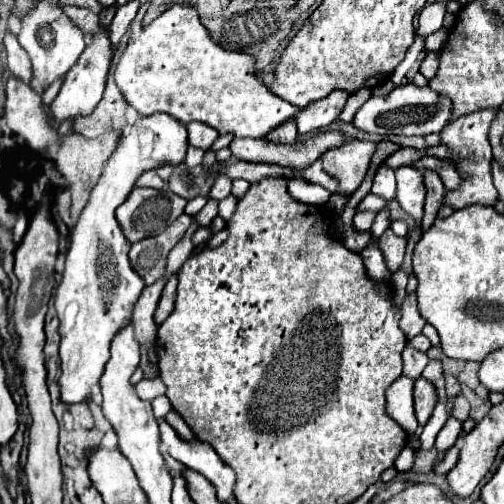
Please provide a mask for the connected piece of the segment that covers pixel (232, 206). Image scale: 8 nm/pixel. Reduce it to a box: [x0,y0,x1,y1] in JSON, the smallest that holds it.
[220,196,236,220]

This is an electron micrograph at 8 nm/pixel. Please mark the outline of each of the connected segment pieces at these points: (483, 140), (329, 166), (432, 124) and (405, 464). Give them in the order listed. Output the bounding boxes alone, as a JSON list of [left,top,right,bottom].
[[442,108,498,208],[322,140,376,194],[352,84,450,136],[394,444,414,470]]

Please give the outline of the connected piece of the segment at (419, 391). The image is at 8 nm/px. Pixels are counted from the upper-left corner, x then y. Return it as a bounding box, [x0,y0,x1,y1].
[414,378,436,424]

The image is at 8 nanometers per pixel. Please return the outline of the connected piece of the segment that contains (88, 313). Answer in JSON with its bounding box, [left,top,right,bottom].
[54,114,186,406]

